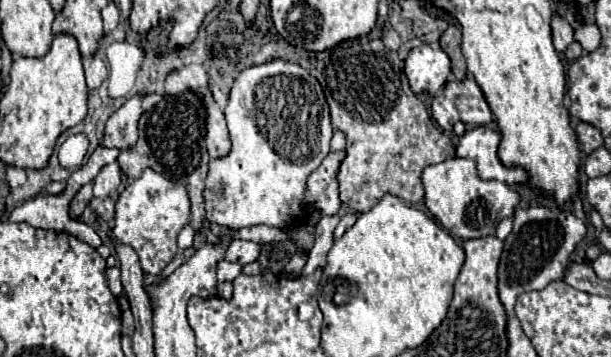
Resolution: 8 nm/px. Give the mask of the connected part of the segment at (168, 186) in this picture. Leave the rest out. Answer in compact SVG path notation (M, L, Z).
M152 168L144 170L140 178L126 186L116 202L116 226L112 230L114 242L130 244L138 256L146 274L158 274L168 266L176 254L176 236L190 222L190 198L182 184L166 180Z

